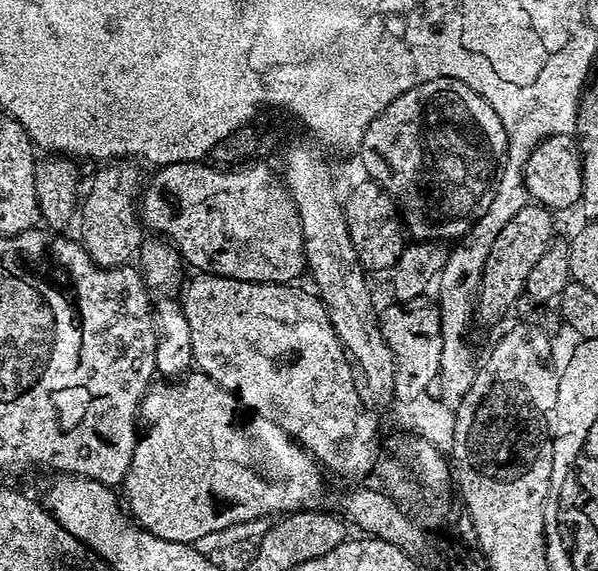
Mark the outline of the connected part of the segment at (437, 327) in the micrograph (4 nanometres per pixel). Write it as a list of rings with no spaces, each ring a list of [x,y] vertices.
[[[421,298],[383,305],[379,313],[380,329],[396,359],[396,373],[392,391],[397,401],[403,402],[417,397],[426,390],[430,382],[440,375],[442,362],[442,326],[440,306],[435,299]]]

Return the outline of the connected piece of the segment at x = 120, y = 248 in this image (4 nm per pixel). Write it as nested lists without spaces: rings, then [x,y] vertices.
[[[121,158],[105,163],[92,176],[92,185],[88,188],[88,197],[83,197],[78,208],[78,239],[90,258],[100,268],[118,268],[129,263],[137,255],[146,239],[138,211],[138,197],[142,192],[142,176],[133,161]]]

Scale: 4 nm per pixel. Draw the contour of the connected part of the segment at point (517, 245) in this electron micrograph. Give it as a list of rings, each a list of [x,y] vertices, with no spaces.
[[[529,202],[525,208],[518,210],[506,227],[494,238],[494,246],[490,246],[490,258],[486,258],[486,266],[482,270],[480,296],[476,299],[476,316],[492,324],[500,320],[516,304],[519,296],[525,295],[530,270],[542,258],[548,245],[554,240],[552,234],[553,213],[544,205]]]

